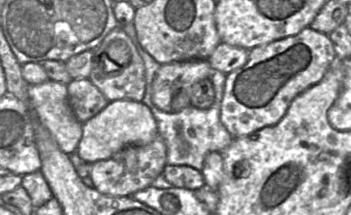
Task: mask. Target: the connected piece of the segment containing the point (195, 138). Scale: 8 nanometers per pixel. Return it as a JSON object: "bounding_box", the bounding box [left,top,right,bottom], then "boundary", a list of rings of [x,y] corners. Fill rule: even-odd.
{"bounding_box":[123,23,233,171],"boundary":[[[129,23],[123,27],[124,32],[132,40],[139,52],[145,66],[145,91],[143,102],[152,112],[158,126],[158,136],[160,136],[167,147],[167,165],[190,166],[198,171],[202,171],[206,155],[210,152],[222,152],[233,140],[231,134],[227,131],[220,121],[220,107],[224,92],[226,74],[220,71],[213,71],[211,83],[215,92],[213,104],[208,109],[199,109],[190,105],[179,112],[167,113],[158,109],[152,102],[152,82],[154,76],[161,66],[139,43],[134,23]]]}

